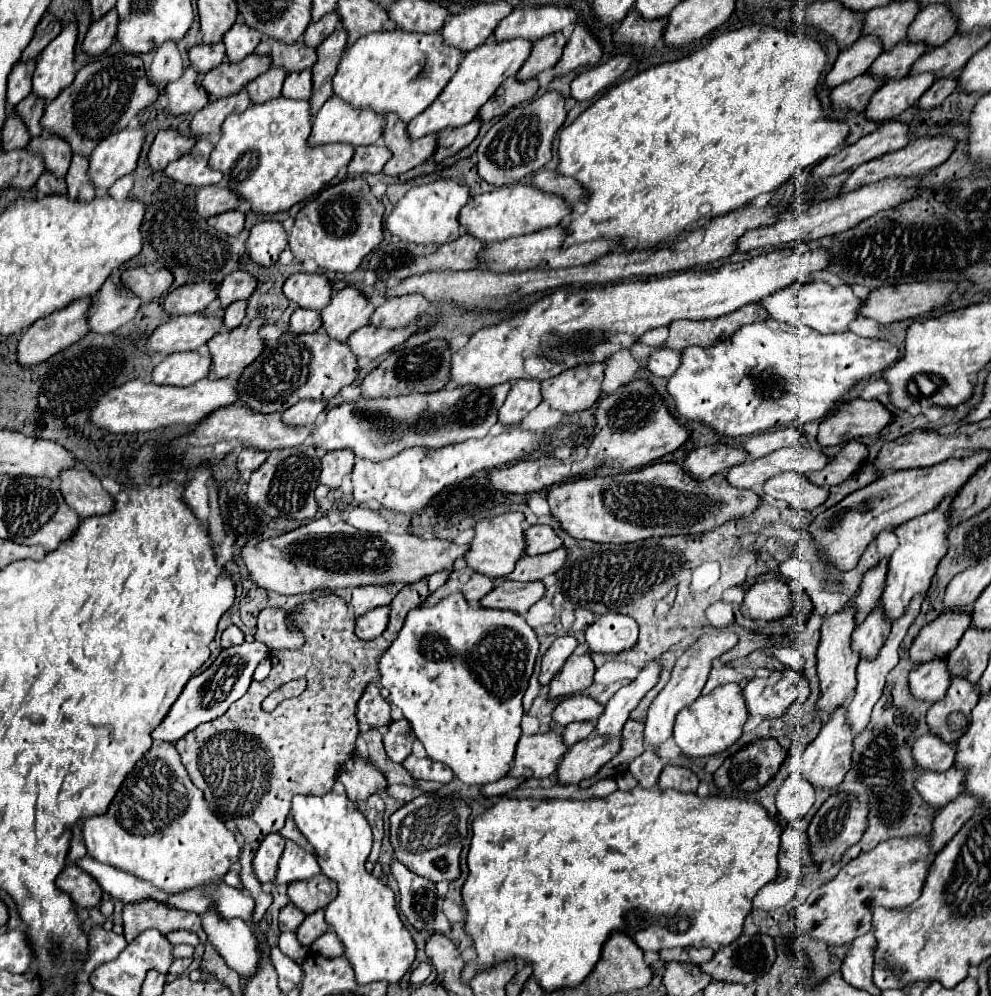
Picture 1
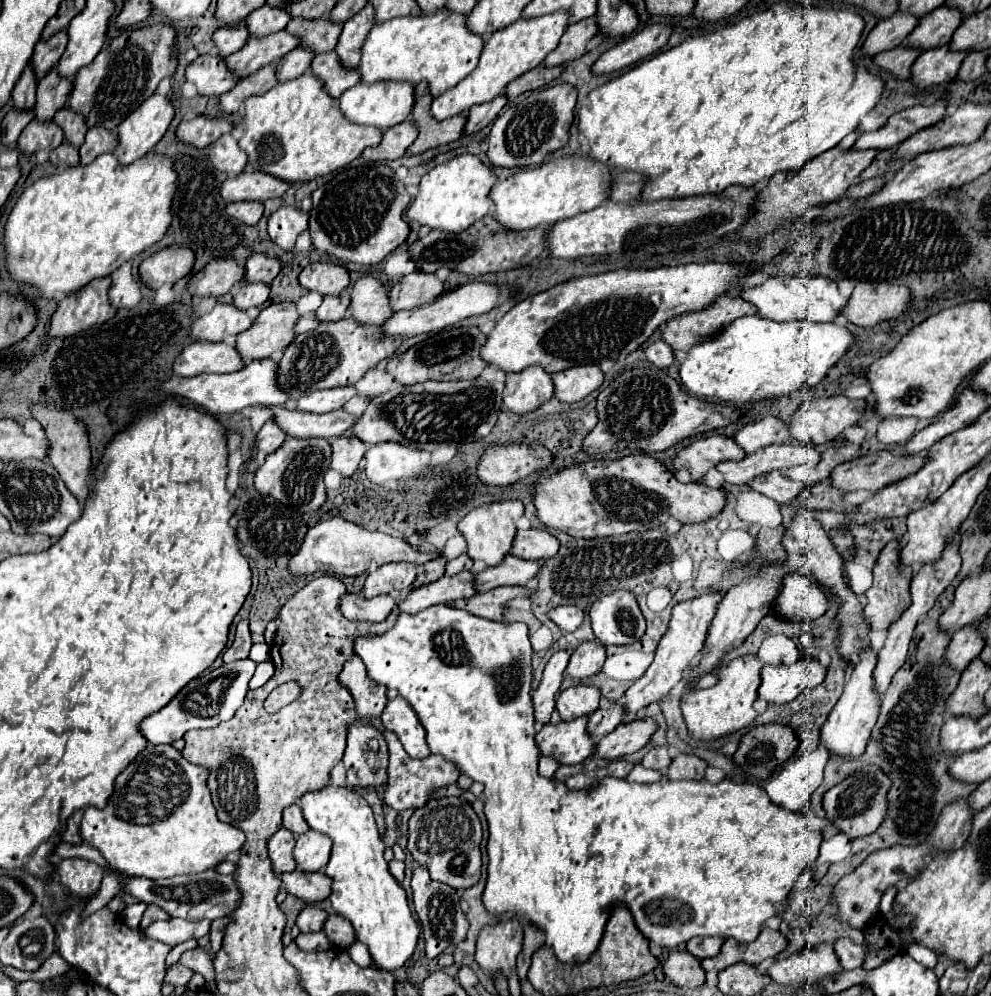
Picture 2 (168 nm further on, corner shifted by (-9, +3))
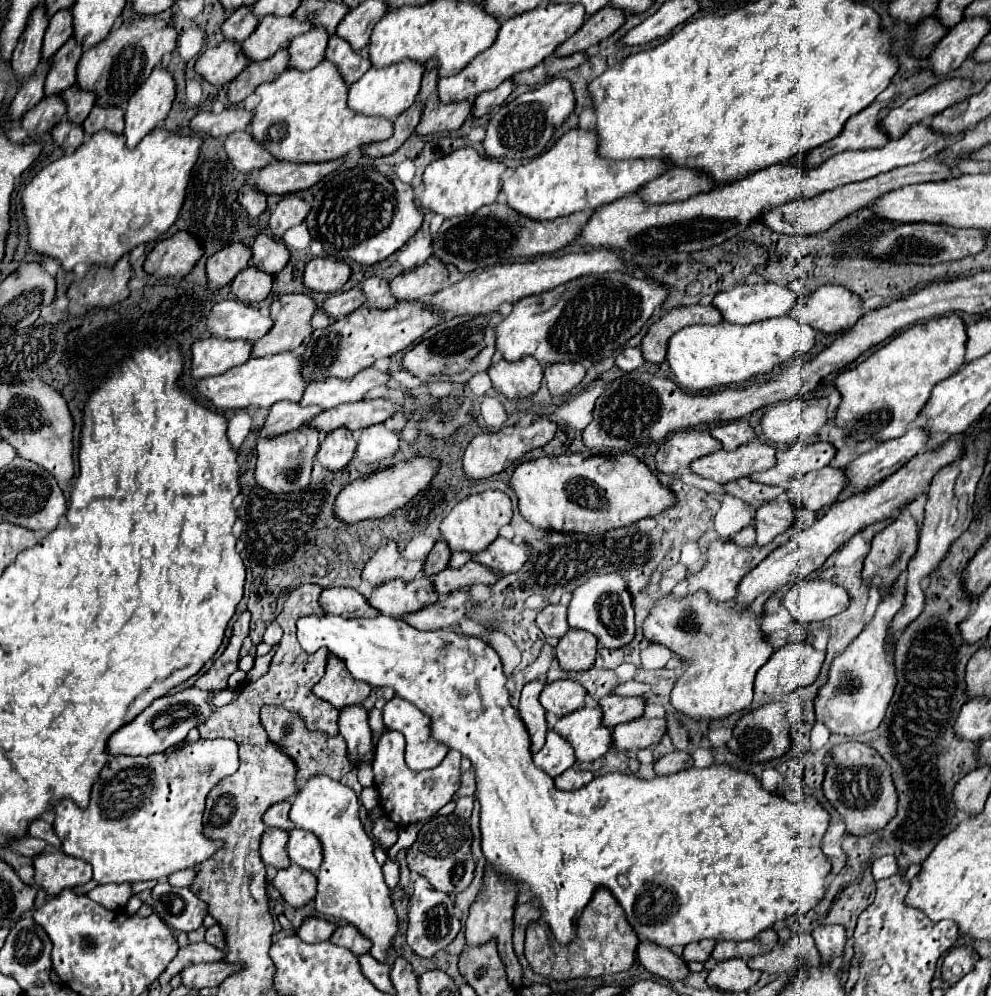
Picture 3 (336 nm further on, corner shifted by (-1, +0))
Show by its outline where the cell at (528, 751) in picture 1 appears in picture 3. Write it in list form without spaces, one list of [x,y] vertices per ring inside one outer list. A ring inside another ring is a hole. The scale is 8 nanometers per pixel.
[[[600,706],[562,716],[554,730],[572,744],[578,762],[598,760],[612,748],[612,730],[602,724]]]

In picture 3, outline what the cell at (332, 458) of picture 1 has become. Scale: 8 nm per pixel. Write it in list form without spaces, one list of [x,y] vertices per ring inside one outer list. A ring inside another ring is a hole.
[[[336,428],[328,432],[328,436],[322,440],[316,458],[324,468],[338,472],[350,462],[354,450],[356,450],[356,440],[352,432],[346,428]]]

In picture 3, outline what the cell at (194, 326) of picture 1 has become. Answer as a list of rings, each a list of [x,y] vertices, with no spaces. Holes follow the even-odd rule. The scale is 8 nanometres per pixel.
[[[222,300],[212,308],[208,316],[210,332],[218,338],[228,340],[242,338],[248,342],[256,342],[266,336],[272,326],[274,320],[268,312],[262,312],[240,300]]]

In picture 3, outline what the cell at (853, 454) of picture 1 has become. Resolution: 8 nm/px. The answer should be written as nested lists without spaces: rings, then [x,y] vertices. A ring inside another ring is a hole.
[[[798,442],[786,452],[776,454],[776,464],[764,472],[752,474],[750,480],[760,484],[774,484],[774,486],[786,486],[790,476],[802,476],[812,470],[820,470],[828,466],[828,462],[834,458],[836,450],[828,442]]]

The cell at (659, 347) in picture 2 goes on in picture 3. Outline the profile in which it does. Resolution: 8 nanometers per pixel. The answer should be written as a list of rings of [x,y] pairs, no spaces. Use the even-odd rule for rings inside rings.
[[[624,348],[618,356],[616,356],[616,366],[624,372],[632,372],[636,368],[640,368],[644,364],[640,348]]]

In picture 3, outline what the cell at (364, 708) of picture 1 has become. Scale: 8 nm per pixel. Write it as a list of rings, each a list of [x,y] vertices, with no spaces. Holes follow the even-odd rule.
[[[330,654],[326,658],[326,674],[314,686],[314,694],[340,710],[350,704],[362,704],[370,694],[370,686],[354,680],[346,670],[344,660]]]

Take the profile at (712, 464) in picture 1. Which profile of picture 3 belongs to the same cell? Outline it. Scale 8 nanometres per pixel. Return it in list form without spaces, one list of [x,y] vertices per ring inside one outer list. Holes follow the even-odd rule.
[[[706,430],[672,432],[658,446],[654,460],[656,460],[656,468],[660,472],[674,474],[678,468],[688,466],[692,460],[702,458],[714,450],[720,450],[720,444]]]

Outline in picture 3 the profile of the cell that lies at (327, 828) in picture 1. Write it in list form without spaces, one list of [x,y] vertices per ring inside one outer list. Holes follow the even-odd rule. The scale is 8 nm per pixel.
[[[312,776],[300,790],[290,808],[290,820],[316,834],[324,848],[324,862],[316,874],[318,892],[314,906],[324,916],[334,916],[352,922],[366,938],[372,940],[372,958],[384,962],[392,936],[398,932],[396,912],[390,898],[390,888],[384,882],[382,866],[376,862],[372,838],[364,832],[358,818],[358,796],[352,788],[332,780],[330,776]]]

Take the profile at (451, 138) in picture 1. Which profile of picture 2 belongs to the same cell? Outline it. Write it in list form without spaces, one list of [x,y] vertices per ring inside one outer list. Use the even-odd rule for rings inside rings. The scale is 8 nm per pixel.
[[[502,95],[494,101],[490,101],[490,105],[476,105],[474,109],[470,109],[470,113],[466,117],[466,125],[464,125],[464,135],[478,133],[486,125],[490,125],[496,119],[496,115],[502,111],[504,105],[506,105],[506,97]]]

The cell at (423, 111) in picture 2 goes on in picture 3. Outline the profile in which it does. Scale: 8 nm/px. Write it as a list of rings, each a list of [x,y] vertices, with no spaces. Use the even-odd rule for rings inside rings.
[[[436,60],[426,62],[426,72],[422,78],[422,88],[418,94],[418,102],[424,106],[422,120],[418,124],[418,134],[434,134],[434,132],[452,132],[458,130],[464,120],[472,112],[472,102],[452,102],[444,104],[438,98],[438,64]]]

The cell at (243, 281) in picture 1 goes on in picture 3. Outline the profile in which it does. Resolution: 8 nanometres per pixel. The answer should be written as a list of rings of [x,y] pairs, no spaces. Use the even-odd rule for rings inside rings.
[[[258,234],[252,244],[252,260],[258,268],[270,274],[278,274],[290,260],[290,252],[282,240],[266,234]]]

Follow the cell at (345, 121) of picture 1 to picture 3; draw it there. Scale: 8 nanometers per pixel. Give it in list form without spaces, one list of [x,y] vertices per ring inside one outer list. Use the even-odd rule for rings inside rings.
[[[402,60],[398,64],[390,64],[390,68],[370,68],[358,82],[350,86],[348,104],[352,110],[362,112],[364,116],[394,118],[402,114],[410,104],[414,104],[420,92],[422,74],[424,74],[424,64],[418,64],[414,60]]]

